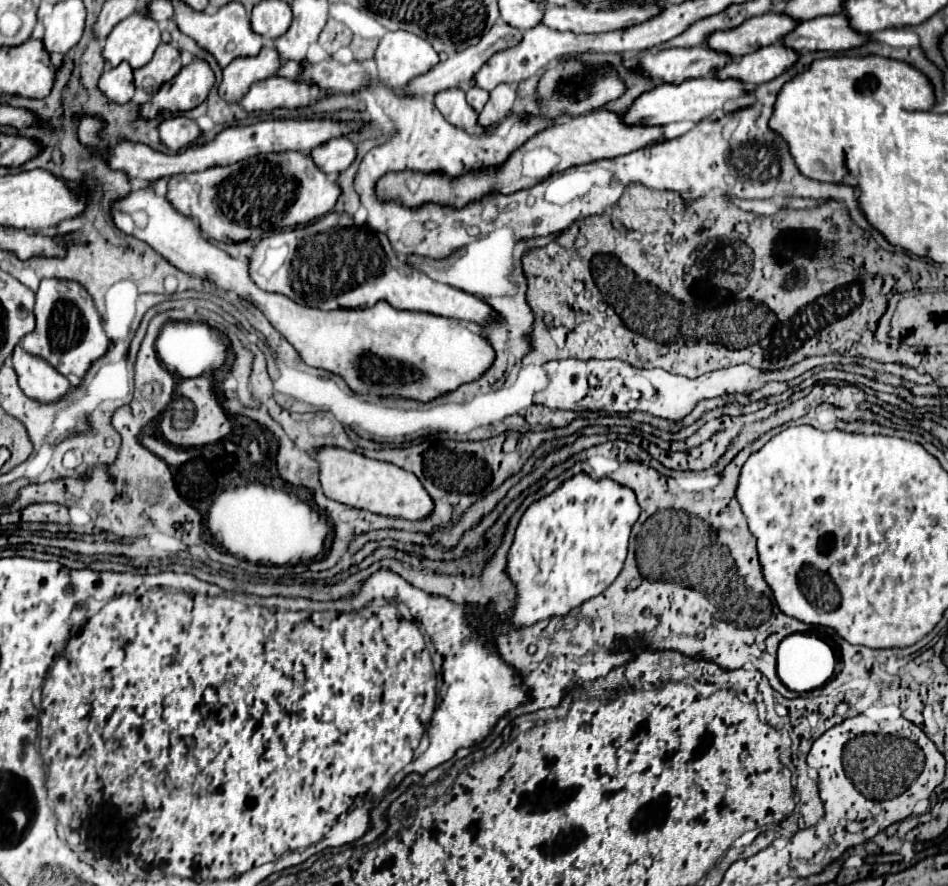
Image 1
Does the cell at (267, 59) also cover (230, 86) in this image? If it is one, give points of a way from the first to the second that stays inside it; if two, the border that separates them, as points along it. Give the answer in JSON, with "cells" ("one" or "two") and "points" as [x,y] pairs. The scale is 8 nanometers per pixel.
{"cells":"one","points":[[248,73]]}

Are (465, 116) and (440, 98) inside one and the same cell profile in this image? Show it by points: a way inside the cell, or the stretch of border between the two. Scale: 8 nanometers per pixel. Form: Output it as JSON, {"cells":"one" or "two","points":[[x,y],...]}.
{"cells":"one","points":[[458,99]]}

